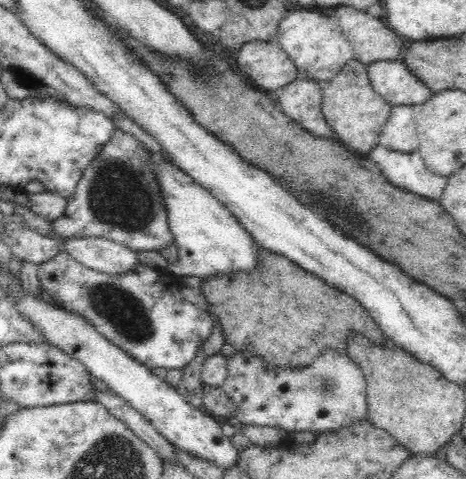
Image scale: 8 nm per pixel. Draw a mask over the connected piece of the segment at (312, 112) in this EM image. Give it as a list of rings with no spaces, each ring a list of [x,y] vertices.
[[[296,78],[282,87],[278,108],[314,136],[333,138],[333,130],[323,115],[322,84]]]

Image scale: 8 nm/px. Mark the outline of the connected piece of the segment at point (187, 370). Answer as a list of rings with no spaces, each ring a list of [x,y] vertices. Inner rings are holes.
[[[198,348],[194,355],[194,360],[181,369],[183,371],[183,378],[176,386],[180,396],[188,404],[196,408],[202,408],[203,406],[204,384],[202,383],[201,373],[206,357],[203,348]]]

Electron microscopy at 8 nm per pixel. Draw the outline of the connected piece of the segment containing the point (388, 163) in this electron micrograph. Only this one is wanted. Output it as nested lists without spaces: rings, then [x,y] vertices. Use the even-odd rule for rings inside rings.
[[[376,144],[370,152],[367,153],[370,160],[373,160],[382,171],[382,174],[388,179],[388,182],[403,190],[438,201],[446,186],[447,176],[438,176],[429,171],[424,164],[423,158],[418,150],[414,152],[396,152],[385,146]]]

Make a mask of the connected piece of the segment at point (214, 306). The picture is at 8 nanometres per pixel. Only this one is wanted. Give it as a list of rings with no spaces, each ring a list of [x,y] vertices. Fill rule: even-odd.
[[[259,246],[256,253],[256,270],[208,276],[200,285],[210,304],[210,313],[222,324],[225,342],[232,345],[236,352],[252,352],[254,356],[261,356],[268,369],[294,369],[312,364],[312,360],[326,348],[347,352],[347,339],[352,331],[362,333],[374,344],[384,345],[387,342],[387,337],[353,296],[326,284],[281,254]],[[310,322],[324,324],[324,340],[310,340],[310,334],[308,338],[298,338],[306,336],[306,326]]]

